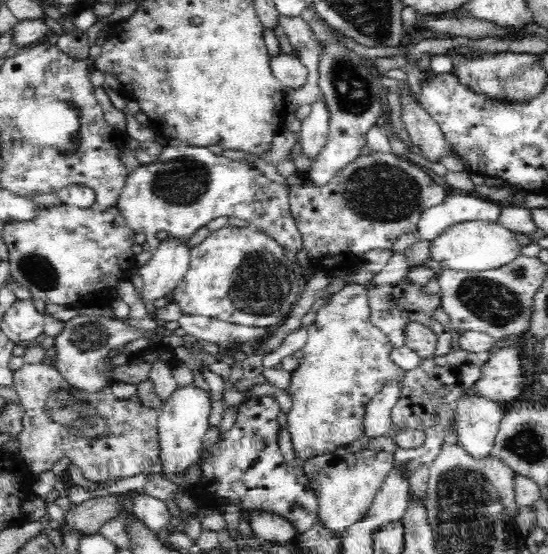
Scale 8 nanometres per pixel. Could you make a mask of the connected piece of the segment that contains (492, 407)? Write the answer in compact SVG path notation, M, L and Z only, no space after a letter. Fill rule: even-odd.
M467 389L455 404L457 443L473 457L482 457L493 451L503 417L501 403L475 395Z

